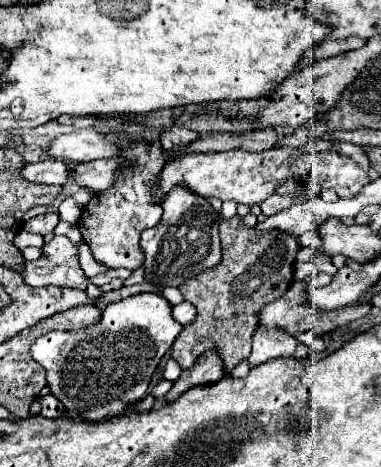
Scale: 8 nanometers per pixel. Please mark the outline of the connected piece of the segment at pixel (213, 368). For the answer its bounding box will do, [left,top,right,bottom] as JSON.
[164,354,224,402]

